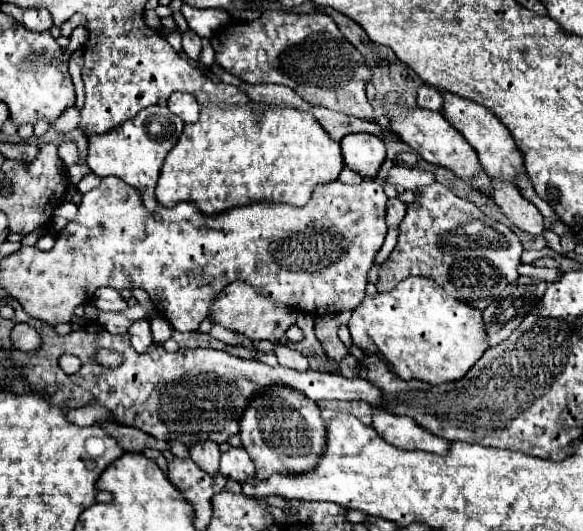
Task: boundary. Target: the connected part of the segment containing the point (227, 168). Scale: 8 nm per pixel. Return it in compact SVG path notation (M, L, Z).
M271 105L271 109L257 115L251 107L203 107L199 121L185 125L179 143L165 157L155 195L163 207L175 207L181 201L189 201L195 203L203 215L219 215L231 207L251 205L259 201L305 205L315 185L335 181L343 167L345 163L339 143L329 139L327 131L307 111Z

